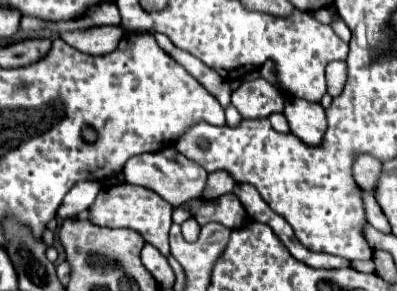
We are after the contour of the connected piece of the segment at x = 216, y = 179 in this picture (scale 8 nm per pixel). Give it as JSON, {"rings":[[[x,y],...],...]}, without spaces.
{"rings":[[[214,172],[214,174],[210,174],[208,176],[208,182],[206,182],[206,188],[204,188],[204,200],[208,198],[208,200],[214,200],[216,196],[220,196],[220,194],[228,194],[228,192],[232,192],[232,188],[234,188],[234,180],[230,180],[228,176],[226,176],[226,172]]]}

